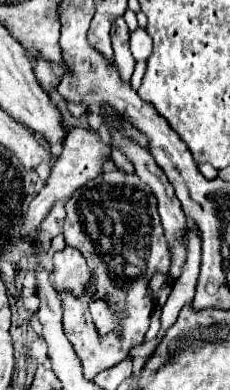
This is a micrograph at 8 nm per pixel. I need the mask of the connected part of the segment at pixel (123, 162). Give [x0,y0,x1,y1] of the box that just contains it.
[111,146,133,172]

